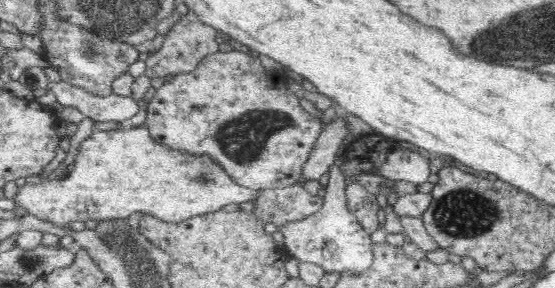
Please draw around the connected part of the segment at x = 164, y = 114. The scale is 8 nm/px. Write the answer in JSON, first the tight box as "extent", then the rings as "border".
{"extent":[145,51,320,189],"border":[[[214,51],[204,55],[199,63],[189,71],[177,72],[177,75],[168,76],[163,85],[155,87],[151,97],[147,99],[147,115],[145,124],[151,130],[151,134],[156,140],[172,145],[176,149],[187,149],[192,153],[207,153],[217,159],[223,169],[233,178],[235,183],[251,189],[257,188],[280,188],[288,186],[295,180],[302,177],[302,166],[306,161],[306,155],[315,141],[320,121],[317,117],[309,115],[307,123],[307,135],[311,133],[313,140],[305,137],[305,131],[297,125],[283,125],[287,123],[287,117],[277,117],[277,113],[265,113],[265,111],[249,111],[251,103],[261,103],[261,89],[269,85],[269,105],[275,107],[277,111],[283,113],[283,105],[289,103],[289,99],[283,99],[283,89],[279,91],[275,85],[275,77],[281,78],[283,87],[283,77],[280,72],[271,73],[269,79],[263,73],[257,57],[251,57],[249,53],[243,51]]]}

